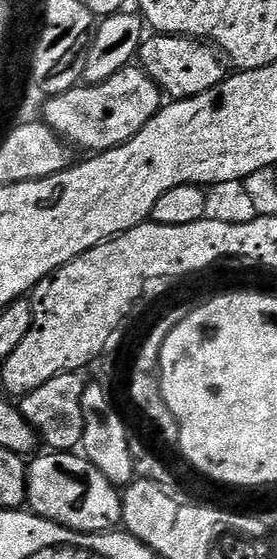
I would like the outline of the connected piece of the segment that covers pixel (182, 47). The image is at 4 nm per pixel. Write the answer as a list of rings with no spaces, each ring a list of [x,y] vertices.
[[[154,33],[149,37],[141,43],[139,65],[151,80],[155,80],[162,95],[173,100],[190,98],[215,88],[227,77],[227,70],[221,67],[222,55],[212,45],[196,38],[181,38],[177,34]]]

